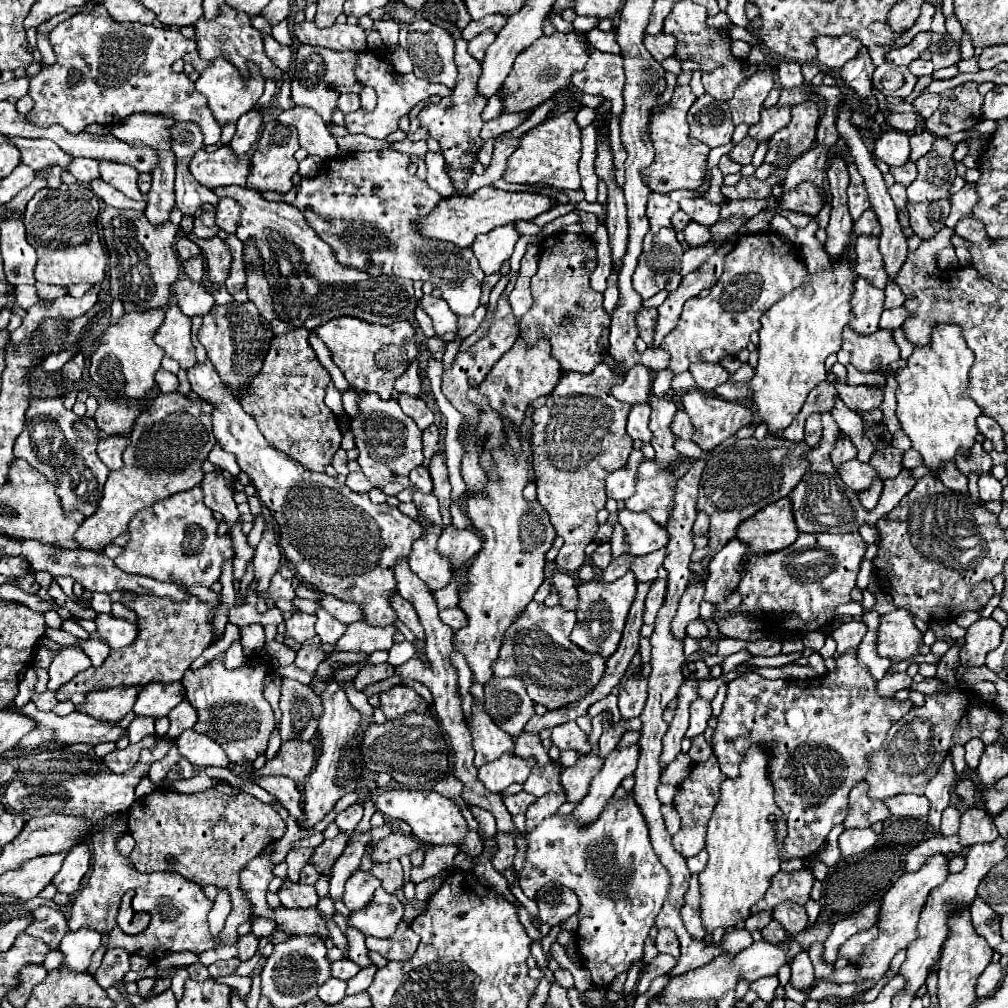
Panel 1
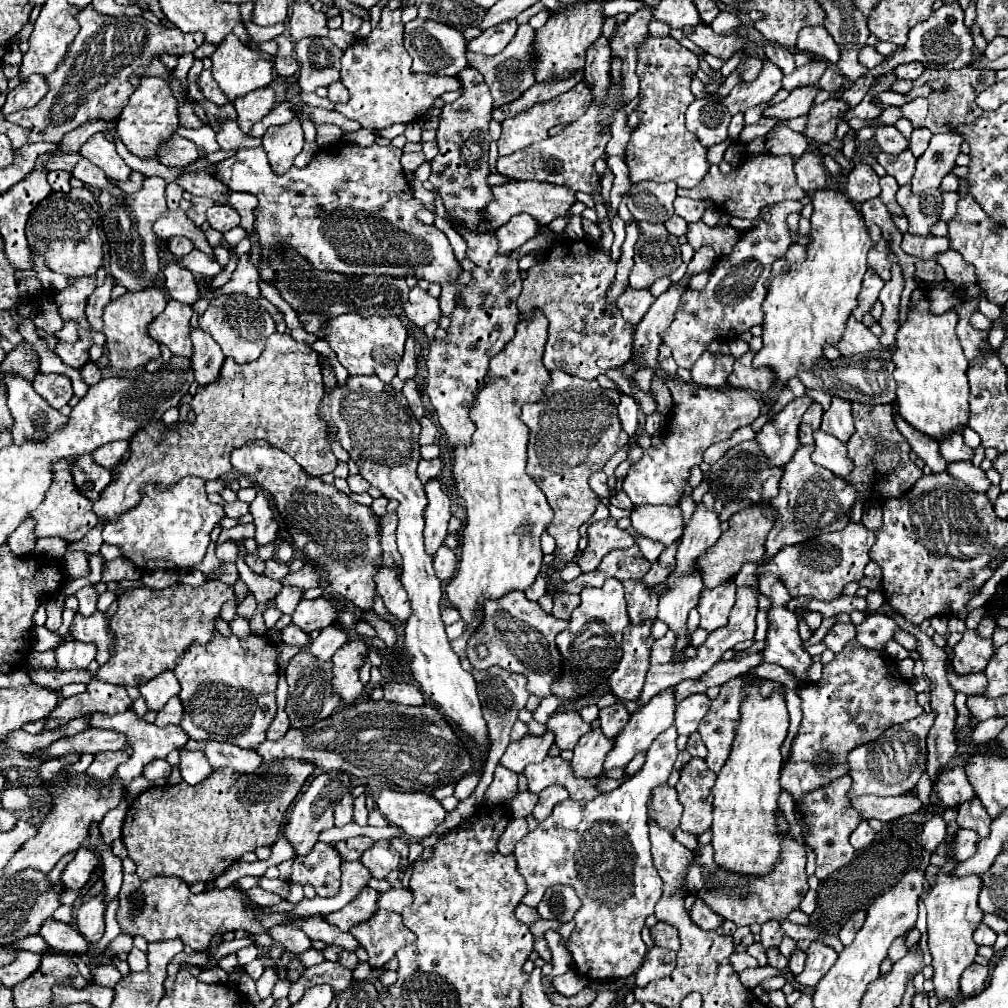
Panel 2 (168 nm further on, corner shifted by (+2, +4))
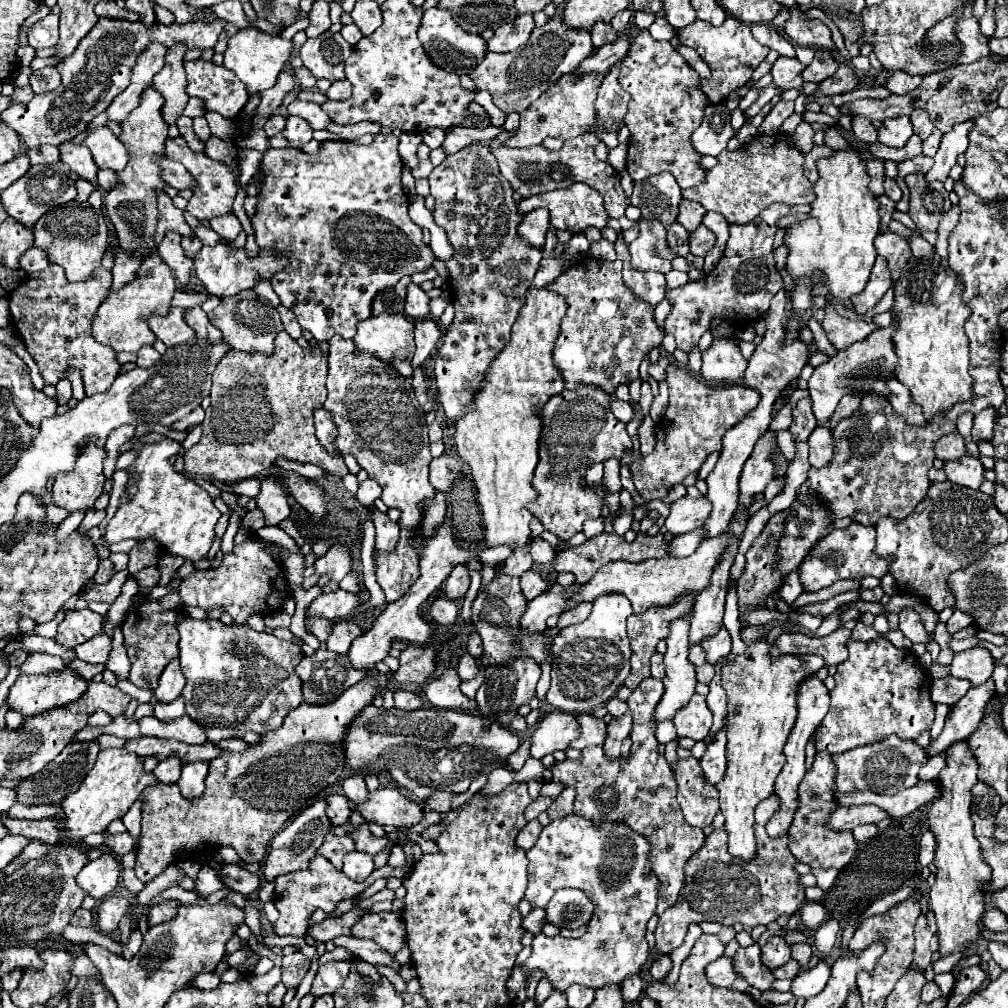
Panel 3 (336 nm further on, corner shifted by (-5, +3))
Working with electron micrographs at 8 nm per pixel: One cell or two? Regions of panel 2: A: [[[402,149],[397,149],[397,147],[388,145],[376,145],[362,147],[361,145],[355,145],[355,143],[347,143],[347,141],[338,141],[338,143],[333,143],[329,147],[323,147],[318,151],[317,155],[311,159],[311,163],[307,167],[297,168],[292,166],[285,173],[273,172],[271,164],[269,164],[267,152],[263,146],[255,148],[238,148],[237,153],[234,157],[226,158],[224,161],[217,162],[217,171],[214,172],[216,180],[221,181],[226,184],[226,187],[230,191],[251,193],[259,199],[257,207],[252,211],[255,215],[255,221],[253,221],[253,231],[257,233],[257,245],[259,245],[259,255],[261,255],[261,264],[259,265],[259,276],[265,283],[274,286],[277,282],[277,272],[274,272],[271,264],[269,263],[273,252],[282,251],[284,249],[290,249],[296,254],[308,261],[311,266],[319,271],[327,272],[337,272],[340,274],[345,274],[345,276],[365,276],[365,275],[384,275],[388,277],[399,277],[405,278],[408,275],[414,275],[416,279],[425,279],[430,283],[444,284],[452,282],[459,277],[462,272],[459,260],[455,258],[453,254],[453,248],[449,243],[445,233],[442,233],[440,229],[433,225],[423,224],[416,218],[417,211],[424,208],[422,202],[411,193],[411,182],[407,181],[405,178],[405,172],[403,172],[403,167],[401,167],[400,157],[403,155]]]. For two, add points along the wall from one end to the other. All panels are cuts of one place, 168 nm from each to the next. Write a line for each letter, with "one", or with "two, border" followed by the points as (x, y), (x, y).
A: one

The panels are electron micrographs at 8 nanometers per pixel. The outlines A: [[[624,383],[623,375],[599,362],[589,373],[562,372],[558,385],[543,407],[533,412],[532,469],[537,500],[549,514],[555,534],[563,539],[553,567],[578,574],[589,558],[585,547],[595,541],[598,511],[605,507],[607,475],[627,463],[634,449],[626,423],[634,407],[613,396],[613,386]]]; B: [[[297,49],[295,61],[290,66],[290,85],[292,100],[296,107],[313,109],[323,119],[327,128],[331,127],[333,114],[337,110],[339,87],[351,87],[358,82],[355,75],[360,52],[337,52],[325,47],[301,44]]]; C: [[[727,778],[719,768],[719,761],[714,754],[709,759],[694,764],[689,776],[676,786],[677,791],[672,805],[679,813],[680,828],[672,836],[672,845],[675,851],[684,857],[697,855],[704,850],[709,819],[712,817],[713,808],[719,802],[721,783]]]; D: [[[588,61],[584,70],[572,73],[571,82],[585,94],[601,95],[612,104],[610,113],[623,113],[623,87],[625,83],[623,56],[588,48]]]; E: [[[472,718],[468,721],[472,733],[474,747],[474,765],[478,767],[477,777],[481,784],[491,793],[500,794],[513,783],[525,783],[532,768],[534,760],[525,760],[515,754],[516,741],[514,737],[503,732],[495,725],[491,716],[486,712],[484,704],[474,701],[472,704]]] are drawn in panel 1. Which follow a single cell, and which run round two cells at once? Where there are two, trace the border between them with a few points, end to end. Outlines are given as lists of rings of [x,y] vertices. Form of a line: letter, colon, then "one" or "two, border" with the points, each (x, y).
A: one
B: one
C: one
D: one
E: two, border (514, 753), (505, 752), (478, 768)

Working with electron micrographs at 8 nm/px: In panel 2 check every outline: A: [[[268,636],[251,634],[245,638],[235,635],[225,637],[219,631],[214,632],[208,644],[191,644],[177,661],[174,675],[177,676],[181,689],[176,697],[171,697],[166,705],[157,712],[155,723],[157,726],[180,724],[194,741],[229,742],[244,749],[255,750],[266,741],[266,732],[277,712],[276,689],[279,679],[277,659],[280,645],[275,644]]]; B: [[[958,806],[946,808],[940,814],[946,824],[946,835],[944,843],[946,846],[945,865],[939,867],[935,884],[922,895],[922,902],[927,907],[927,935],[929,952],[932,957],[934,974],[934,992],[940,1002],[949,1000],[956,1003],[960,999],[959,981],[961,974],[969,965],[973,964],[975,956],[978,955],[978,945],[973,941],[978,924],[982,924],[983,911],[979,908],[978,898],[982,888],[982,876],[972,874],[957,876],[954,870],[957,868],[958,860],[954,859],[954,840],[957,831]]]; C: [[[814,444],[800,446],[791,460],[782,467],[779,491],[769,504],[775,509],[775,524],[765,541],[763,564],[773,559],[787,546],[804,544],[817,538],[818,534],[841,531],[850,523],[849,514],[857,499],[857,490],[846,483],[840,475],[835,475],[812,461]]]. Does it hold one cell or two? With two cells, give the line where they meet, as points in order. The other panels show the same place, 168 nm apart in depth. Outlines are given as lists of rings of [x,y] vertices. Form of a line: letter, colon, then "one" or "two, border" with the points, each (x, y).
A: two, border (176, 697), (182, 705), (180, 723)
B: one
C: one

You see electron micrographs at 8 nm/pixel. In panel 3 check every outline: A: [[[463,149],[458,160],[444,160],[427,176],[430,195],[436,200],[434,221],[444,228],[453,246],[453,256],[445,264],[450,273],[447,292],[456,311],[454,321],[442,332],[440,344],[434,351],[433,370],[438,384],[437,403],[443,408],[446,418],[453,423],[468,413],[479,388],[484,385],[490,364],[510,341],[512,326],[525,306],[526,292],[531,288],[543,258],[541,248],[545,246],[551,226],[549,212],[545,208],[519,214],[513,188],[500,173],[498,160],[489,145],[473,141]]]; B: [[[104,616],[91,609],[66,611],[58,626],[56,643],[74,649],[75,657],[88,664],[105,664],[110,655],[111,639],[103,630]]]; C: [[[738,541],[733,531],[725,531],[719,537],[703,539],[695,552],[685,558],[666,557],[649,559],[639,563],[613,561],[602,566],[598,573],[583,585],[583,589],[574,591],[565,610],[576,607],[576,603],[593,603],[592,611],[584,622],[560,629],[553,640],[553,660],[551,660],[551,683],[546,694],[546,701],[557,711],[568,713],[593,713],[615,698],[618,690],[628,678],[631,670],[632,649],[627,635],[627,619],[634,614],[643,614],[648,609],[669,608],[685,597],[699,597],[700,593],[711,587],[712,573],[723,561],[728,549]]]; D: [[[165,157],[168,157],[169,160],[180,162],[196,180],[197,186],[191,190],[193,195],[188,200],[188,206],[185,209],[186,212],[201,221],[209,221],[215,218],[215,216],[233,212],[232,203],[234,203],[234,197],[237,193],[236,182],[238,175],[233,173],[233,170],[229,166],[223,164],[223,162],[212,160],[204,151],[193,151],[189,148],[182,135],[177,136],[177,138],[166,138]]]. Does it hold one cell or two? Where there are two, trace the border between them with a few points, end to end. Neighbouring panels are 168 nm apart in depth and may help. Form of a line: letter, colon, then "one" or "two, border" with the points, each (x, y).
A: two, border (523, 215), (516, 226), (516, 233), (522, 240), (540, 249)
B: two, border (102, 634), (97, 633), (73, 648)
C: two, border (593, 602), (601, 593), (617, 591), (627, 599), (633, 612)
D: one

